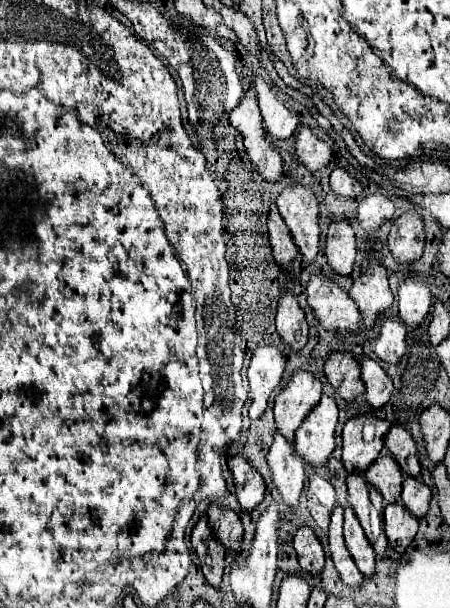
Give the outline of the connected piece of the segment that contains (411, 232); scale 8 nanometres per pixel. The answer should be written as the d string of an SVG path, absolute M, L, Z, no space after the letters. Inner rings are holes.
M405 212L399 216L389 232L389 250L399 264L411 264L423 254L423 220L417 212Z

